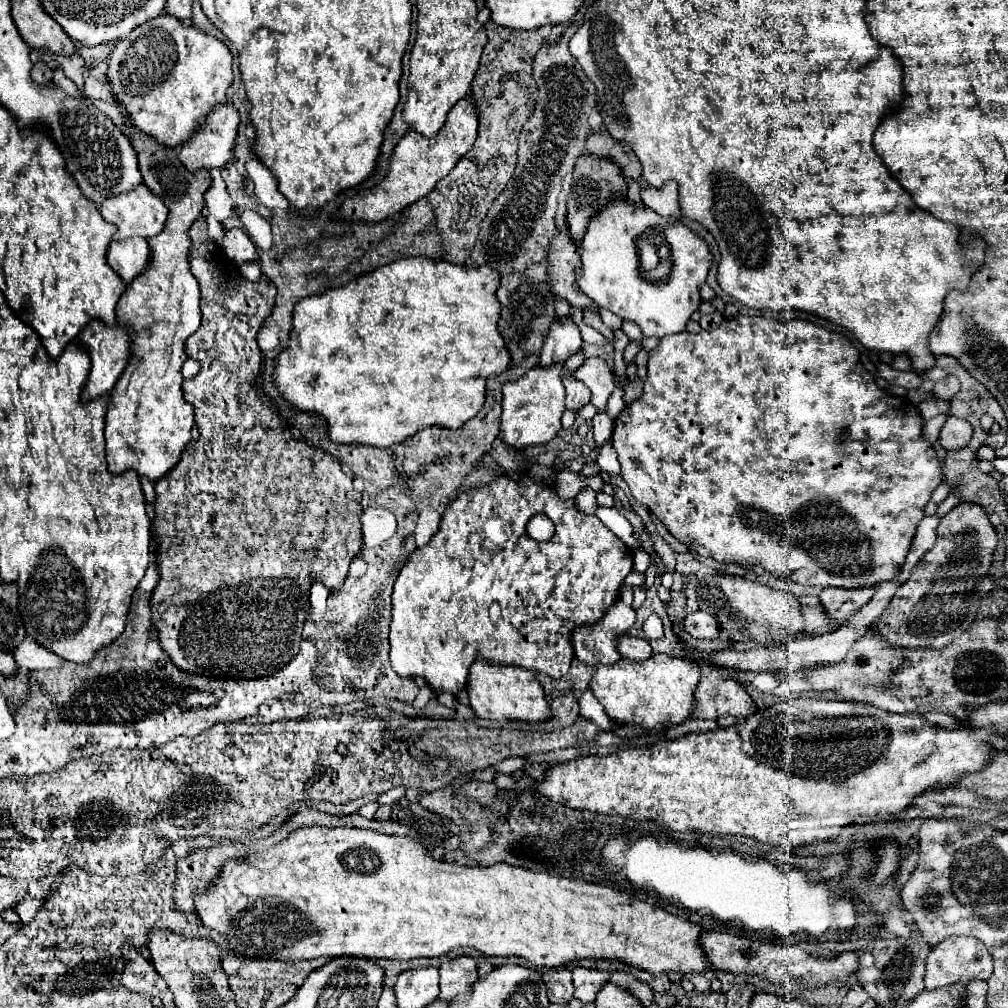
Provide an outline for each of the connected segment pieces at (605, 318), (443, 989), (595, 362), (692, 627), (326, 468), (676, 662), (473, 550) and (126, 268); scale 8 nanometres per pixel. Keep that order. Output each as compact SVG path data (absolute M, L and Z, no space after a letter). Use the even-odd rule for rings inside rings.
M599 309L603 323L611 329L621 329L622 319L607 309Z
M458 956L440 964L440 1000L452 1000L478 980L478 960Z
M586 358L584 364L578 370L570 370L568 376L584 382L592 392L592 404L598 410L604 410L606 400L614 390L614 382L612 382L614 374L604 362L604 358Z
M694 612L694 614L686 614L684 618L688 634L692 638L702 638L702 640L714 640L720 636L720 622L716 616L708 614L708 612Z
M200 216L198 222L192 224L190 230L192 246L190 246L190 266L192 274L196 276L202 292L202 324L192 338L186 342L186 354L190 358L196 358L202 364L202 370L196 378L184 380L184 398L194 406L194 416L196 416L196 426L200 430L200 438L192 440L182 456L180 462L164 474L156 482L156 514L152 518L152 532L156 534L158 540L158 556L162 560L160 564L160 580L152 592L150 608L152 608L152 622L160 632L160 644L164 646L166 654L180 666L184 672L192 674L208 674L208 676L226 676L226 678L258 678L264 674L274 674L276 670L284 668L300 648L300 634L302 626L308 616L308 590L314 580L322 580L330 590L338 590L344 584L344 578L348 574L348 564L350 560L358 554L362 546L362 530L360 530L360 514L362 514L362 494L352 488L352 478L342 472L342 466L326 452L322 452L318 446L310 446L304 440L296 440L290 430L284 430L284 424L278 420L276 412L266 406L258 394L254 392L252 384L260 376L260 358L262 352L256 344L256 334L262 326L262 322L270 316L272 306L274 306L274 296L276 296L276 286L268 278L260 278L258 282L250 282L240 276L238 266L226 258L222 248L212 242L206 236L206 218ZM242 652L250 652L252 656L252 670L246 670L246 666L236 666L236 658L244 658Z
M654 654L648 660L620 658L614 664L598 664L590 680L590 690L614 722L662 730L690 718L698 680L700 672L696 662L672 654Z
M500 474L498 478L494 478L486 486L458 492L458 496L450 502L450 506L442 514L440 528L432 536L432 540L424 548L416 548L408 556L406 564L402 566L402 570L396 578L396 584L394 584L394 592L392 592L392 624L390 624L390 662L392 662L392 670L402 678L422 676L434 690L446 690L446 692L452 692L454 696L458 694L458 690L462 690L466 686L468 668L478 658L486 658L494 664L514 664L514 666L522 666L522 668L528 668L528 670L538 670L538 672L548 674L550 678L562 678L568 672L570 662L572 662L572 644L570 644L572 630L580 624L596 622L596 620L600 620L600 616L606 614L606 610L616 602L618 588L622 586L622 580L626 578L628 572L632 572L632 552L630 552L630 548L622 540L618 540L596 516L588 516L588 514L580 512L576 508L574 500L560 498L554 486L540 484L528 474L522 474L520 480L514 480L510 474ZM536 514L546 514L556 526L556 532L548 542L536 542L526 532L526 526L528 526L530 518L536 516Z
M128 238L122 242L112 242L106 252L108 266L128 284L138 276L150 258L150 248L146 238Z

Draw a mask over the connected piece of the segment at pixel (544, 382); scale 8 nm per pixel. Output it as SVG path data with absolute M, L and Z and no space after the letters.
M556 362L556 366L534 366L522 378L510 380L502 386L502 442L514 448L526 448L528 444L544 444L556 436L560 430L560 416L564 408L564 386L562 386L562 370L564 364Z

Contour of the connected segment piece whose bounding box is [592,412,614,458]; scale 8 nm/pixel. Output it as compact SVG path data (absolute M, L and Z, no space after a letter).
M596 412L596 416L592 418L592 430L594 430L594 438L596 438L596 448L592 452L592 458L598 456L596 450L602 442L606 442L610 438L612 428L614 428L614 420L610 420L606 412Z

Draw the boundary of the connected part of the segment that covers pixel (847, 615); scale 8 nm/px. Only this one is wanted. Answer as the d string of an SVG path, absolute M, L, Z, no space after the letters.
M828 586L820 594L820 602L824 602L826 612L840 626L846 620L850 620L858 612L858 608L868 604L870 598L874 596L874 592L876 592L876 586L864 586L864 588Z

